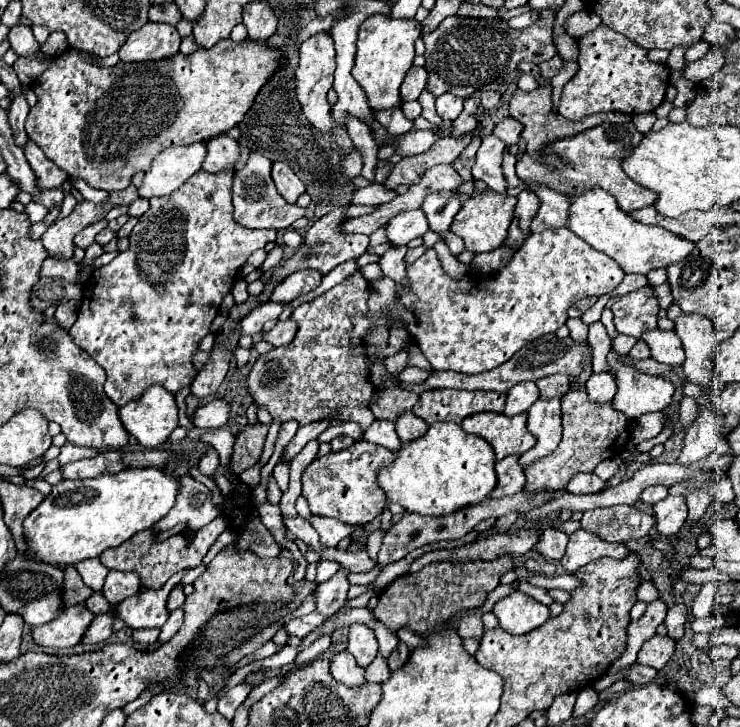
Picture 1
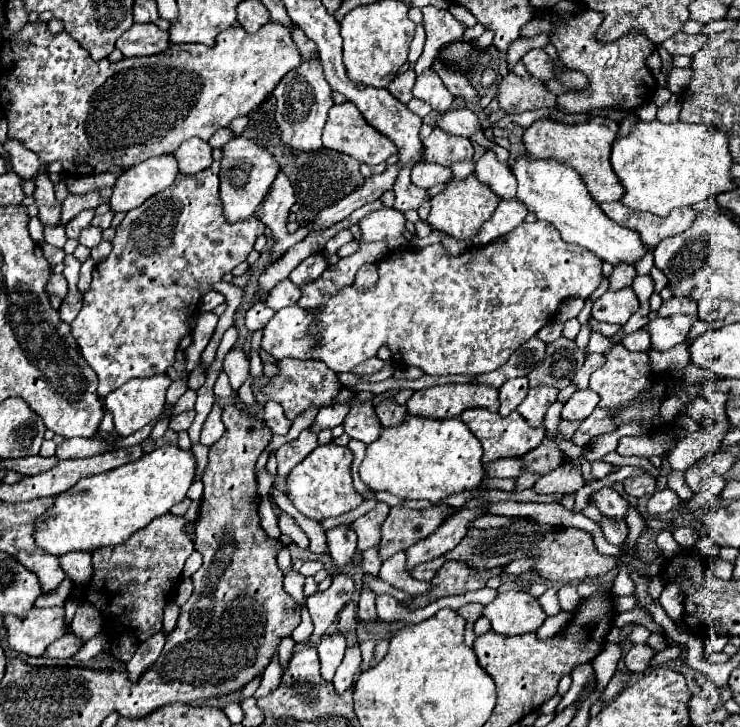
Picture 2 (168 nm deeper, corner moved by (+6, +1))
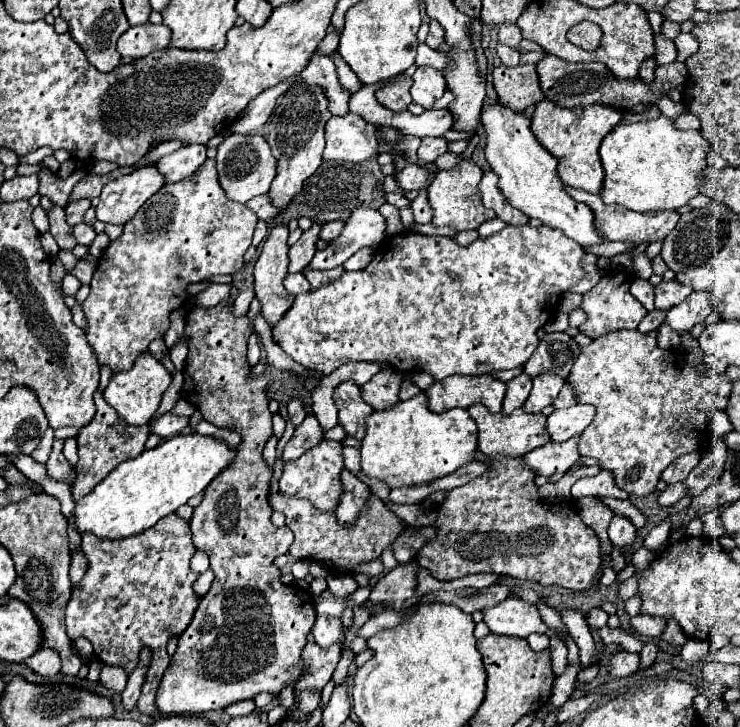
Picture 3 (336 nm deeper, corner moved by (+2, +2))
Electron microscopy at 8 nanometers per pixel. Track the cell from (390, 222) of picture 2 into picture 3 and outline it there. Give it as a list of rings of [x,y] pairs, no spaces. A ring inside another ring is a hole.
[[[354,208],[346,220],[338,238],[334,238],[324,250],[318,250],[310,262],[310,268],[328,270],[344,264],[354,252],[364,246],[376,246],[384,240],[386,222],[378,210]]]

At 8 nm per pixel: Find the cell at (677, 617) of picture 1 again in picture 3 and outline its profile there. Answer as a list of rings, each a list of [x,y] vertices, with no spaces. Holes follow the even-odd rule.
[[[646,644],[640,652],[640,670],[642,668],[650,668],[654,664],[654,658],[656,658],[656,652],[658,648],[654,644]]]

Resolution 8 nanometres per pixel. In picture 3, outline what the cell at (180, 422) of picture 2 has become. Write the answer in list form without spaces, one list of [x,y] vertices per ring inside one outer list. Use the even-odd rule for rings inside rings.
[[[166,412],[166,414],[150,420],[148,426],[150,426],[152,434],[158,434],[162,438],[170,438],[170,436],[180,434],[180,430],[184,426],[188,426],[188,418],[186,416],[176,416],[172,412]]]

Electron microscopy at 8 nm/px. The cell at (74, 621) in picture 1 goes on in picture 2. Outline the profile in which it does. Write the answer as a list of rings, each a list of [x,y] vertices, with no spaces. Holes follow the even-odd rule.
[[[52,607],[52,609],[32,609],[30,617],[4,617],[4,625],[8,629],[8,643],[10,647],[20,655],[42,655],[50,643],[66,635],[66,615],[64,607]]]

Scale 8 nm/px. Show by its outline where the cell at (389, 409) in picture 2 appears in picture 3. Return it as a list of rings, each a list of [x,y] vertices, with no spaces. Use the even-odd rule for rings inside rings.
[[[396,368],[382,370],[374,374],[366,384],[360,386],[362,400],[370,404],[374,410],[384,410],[398,402],[398,388],[402,384],[402,374]]]

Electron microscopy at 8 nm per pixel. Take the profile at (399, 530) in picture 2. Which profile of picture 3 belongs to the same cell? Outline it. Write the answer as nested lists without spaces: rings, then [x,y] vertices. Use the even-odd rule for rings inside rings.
[[[282,492],[270,494],[268,498],[270,508],[280,510],[286,514],[286,526],[294,532],[294,542],[290,546],[290,556],[296,560],[314,560],[324,564],[330,574],[334,576],[346,576],[354,574],[354,570],[360,564],[366,564],[370,560],[380,558],[382,550],[400,534],[404,528],[404,522],[390,512],[384,502],[378,496],[370,496],[364,510],[358,512],[358,518],[354,524],[338,524],[338,518],[334,512],[320,512],[310,504],[310,500],[300,500],[300,498],[288,498]]]

